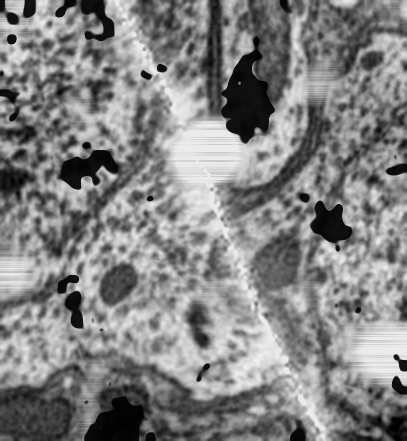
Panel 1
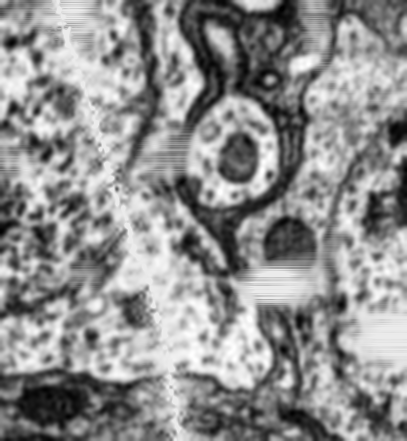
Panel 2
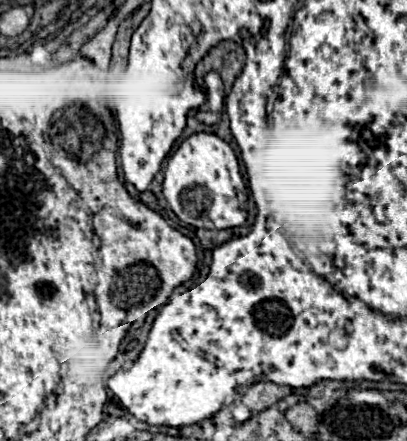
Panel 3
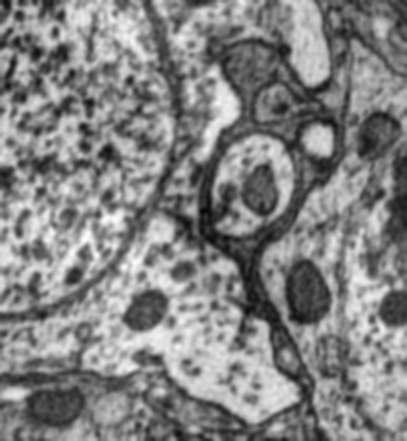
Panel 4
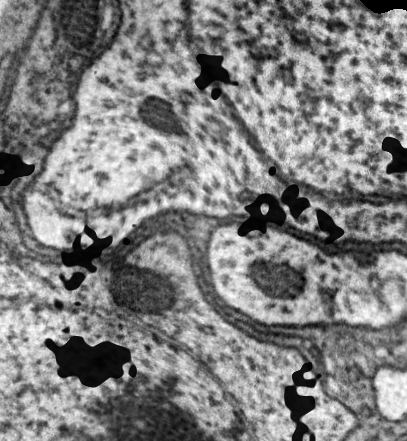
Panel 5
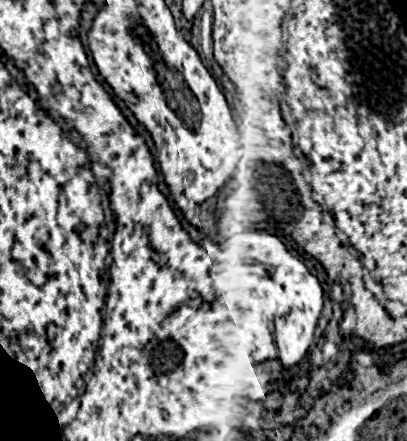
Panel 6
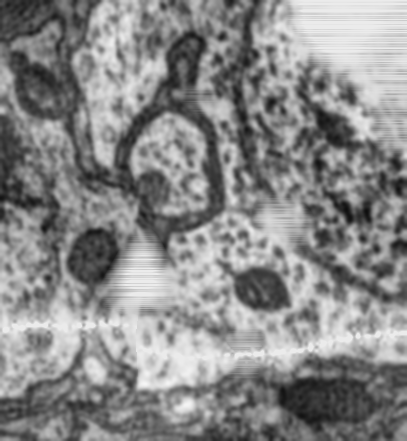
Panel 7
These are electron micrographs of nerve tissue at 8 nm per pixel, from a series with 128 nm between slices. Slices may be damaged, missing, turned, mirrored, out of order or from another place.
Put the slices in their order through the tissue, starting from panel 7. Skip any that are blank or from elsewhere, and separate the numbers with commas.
7, 3, 4, 2, 5, 6, 1

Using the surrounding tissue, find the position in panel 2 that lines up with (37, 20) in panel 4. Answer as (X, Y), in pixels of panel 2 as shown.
(16, 6)

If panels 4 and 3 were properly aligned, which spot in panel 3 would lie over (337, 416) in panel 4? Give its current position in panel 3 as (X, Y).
(82, 419)

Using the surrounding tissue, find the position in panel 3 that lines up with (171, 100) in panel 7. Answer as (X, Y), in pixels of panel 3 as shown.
(204, 114)

